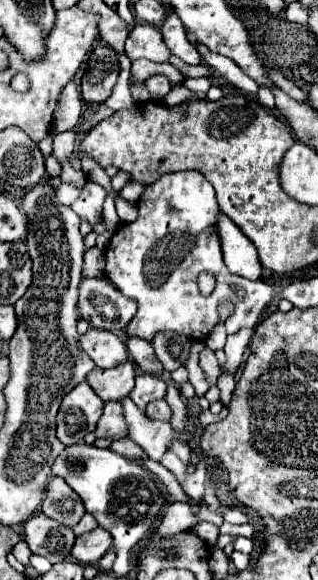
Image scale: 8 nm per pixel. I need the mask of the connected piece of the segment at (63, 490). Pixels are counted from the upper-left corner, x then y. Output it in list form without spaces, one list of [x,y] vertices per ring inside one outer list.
[[[54,476],[46,488],[42,512],[58,520],[62,526],[72,528],[74,524],[80,522],[86,510],[80,496],[66,484],[66,480],[60,476]]]

